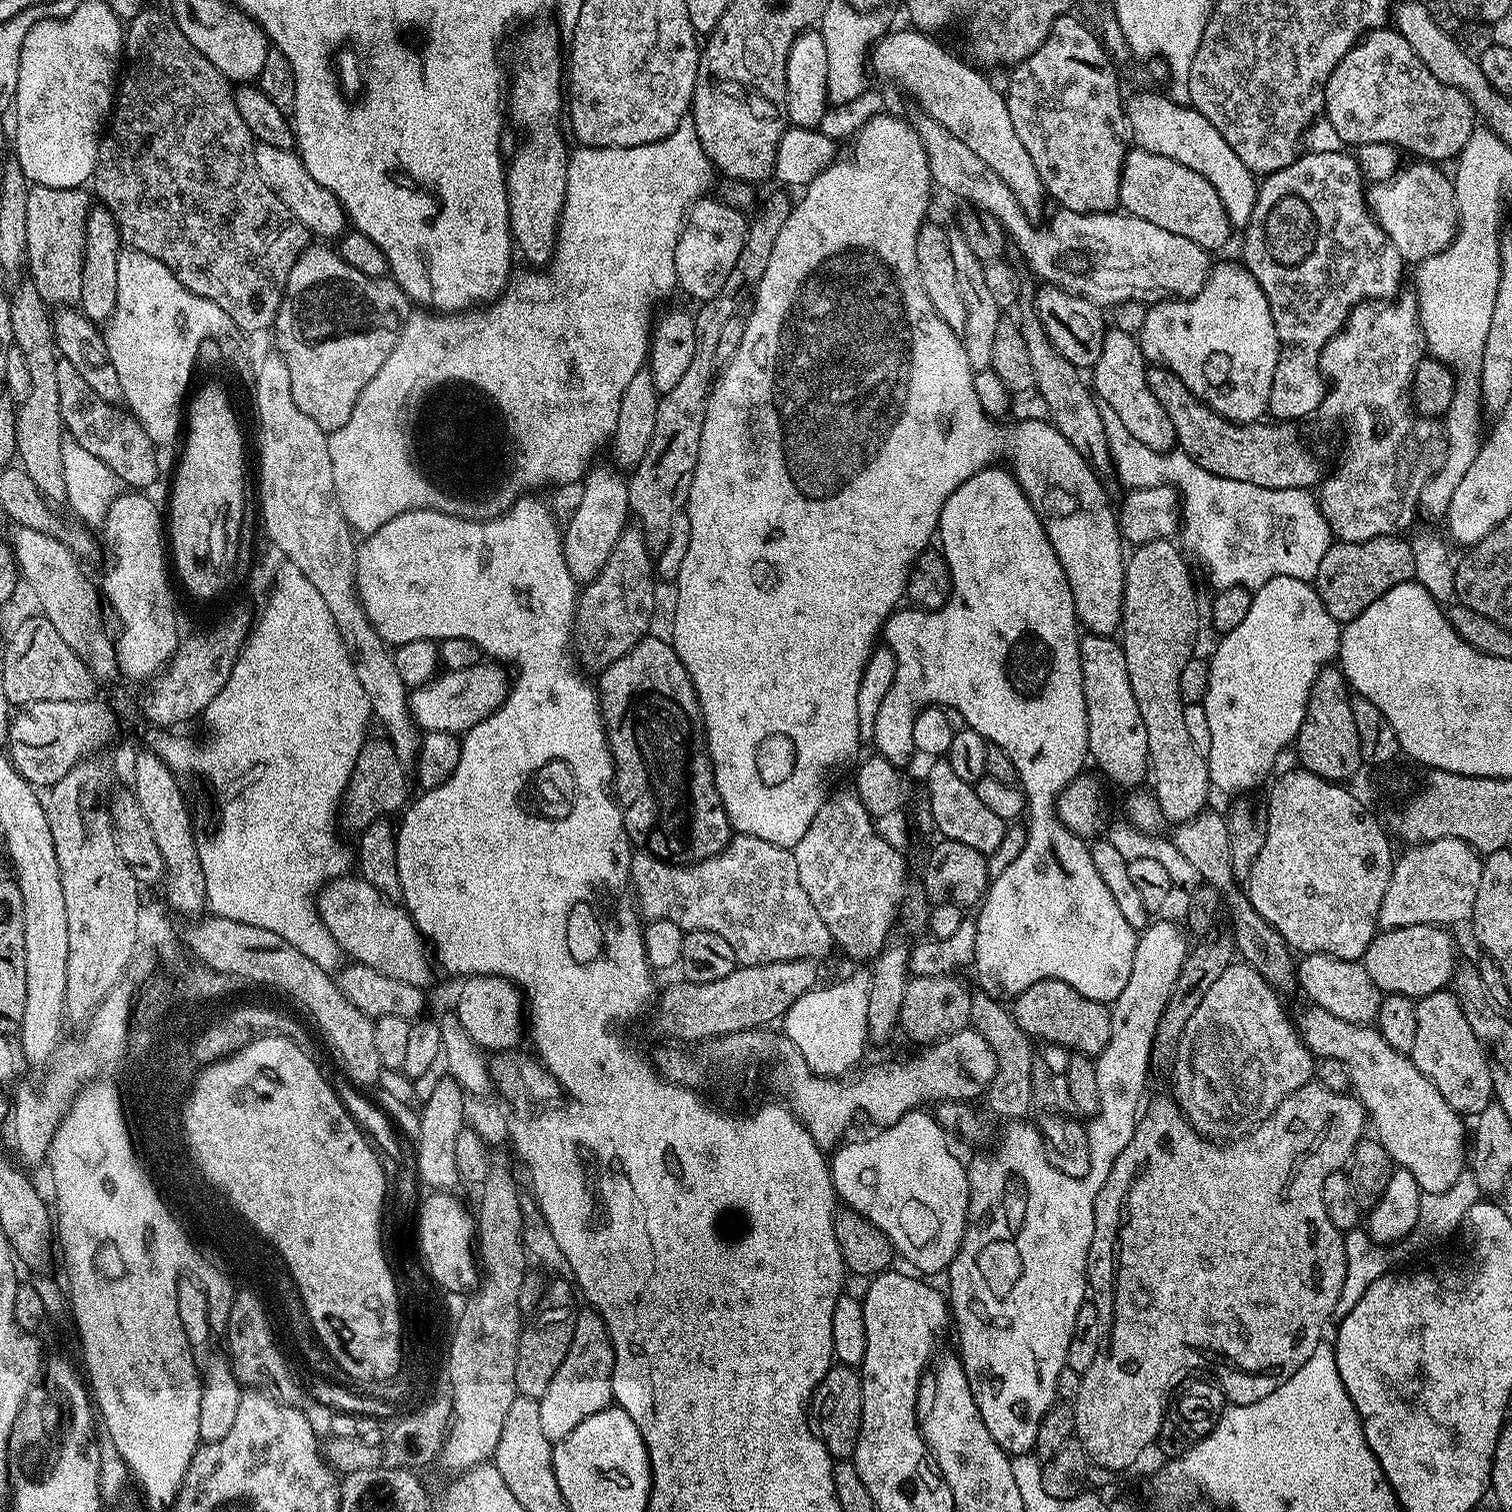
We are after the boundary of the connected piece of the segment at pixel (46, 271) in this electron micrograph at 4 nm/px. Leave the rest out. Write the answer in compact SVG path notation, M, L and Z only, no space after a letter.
M29 187L26 198L26 272L49 306L75 305L82 294L82 262L86 247L86 218L90 201L83 187Z

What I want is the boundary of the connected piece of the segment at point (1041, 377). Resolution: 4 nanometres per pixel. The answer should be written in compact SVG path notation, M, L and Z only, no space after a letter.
M1021 295L1018 301L1018 323L1022 330L1022 338L1026 338L1026 351L1030 354L1030 366L1034 366L1035 391L1040 392L1044 404L1048 407L1047 419L1082 454L1088 465L1101 477L1111 477L1114 472L1110 446L1106 438L1106 426L1102 426L1101 405L1090 387L1089 381L1082 377L1081 369L1076 368L1050 342L1046 330L1036 313L1036 305L1031 295Z

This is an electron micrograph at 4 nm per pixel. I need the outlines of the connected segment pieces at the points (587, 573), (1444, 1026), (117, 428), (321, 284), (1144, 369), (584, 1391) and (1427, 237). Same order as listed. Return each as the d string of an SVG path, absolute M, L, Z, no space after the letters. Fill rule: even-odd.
M593 466L588 469L582 480L584 489L580 492L580 501L572 512L572 521L562 532L566 566L570 566L570 574L578 582L598 578L602 566L606 566L606 558L610 558L610 550L614 550L614 542L618 542L630 524L628 480L620 477L621 473L615 467L612 468Z
M1448 990L1421 996L1415 1005L1418 1031L1410 1053L1414 1066L1438 1086L1438 1094L1442 1094L1461 1117L1475 1118L1486 1105L1493 1103L1494 1093L1486 1054L1482 1054L1478 1046L1478 1038L1474 1038L1474 1030L1470 1030L1462 1006Z
M57 359L56 373L60 414L67 435L109 466L123 485L136 490L148 489L158 476L158 450L141 424L129 413L98 399L68 360Z
M315 246L305 248L304 253L298 258L298 262L294 262L294 266L290 270L290 278L286 278L284 297L280 303L280 309L276 315L274 325L276 340L280 343L278 345L279 351L283 355L286 366L290 366L290 390L294 394L294 402L298 402L298 410L302 410L302 414L314 418L314 422L318 422L318 426L323 432L331 434L342 426L346 426L346 422L350 418L350 414L354 410L354 406L358 402L358 398L362 394L366 382L370 382L370 378L374 378L374 374L378 374L382 362L386 362L386 358L390 358L390 350L394 350L394 346L400 337L400 329L403 328L404 321L409 312L410 301L404 295L404 291L396 285L395 280L367 276L362 271L355 269L354 266L348 265L346 261L342 260L339 251L332 249L331 252L328 248L315 248Z
M1109 327L1104 333L1102 354L1098 354L1098 362L1090 370L1090 384L1103 407L1114 410L1114 414L1122 418L1122 426L1126 426L1142 446L1150 446L1150 450L1155 452L1171 452L1177 447L1174 422L1170 422L1170 414L1162 410L1162 402L1158 402L1158 398L1154 398L1154 390L1150 390L1149 367L1139 339Z
M594 1310L581 1311L574 1322L574 1338L570 1342L570 1350L566 1350L566 1358L562 1358L562 1366L558 1366L558 1374L550 1378L550 1386L538 1398L538 1414L542 1425L542 1434L550 1441L561 1440L578 1426L578 1422L586 1422L590 1414L598 1414L598 1410L609 1407L612 1399L612 1371L614 1370L614 1346L608 1333L604 1319Z
M1432 162L1405 163L1397 168L1389 180L1377 180L1367 189L1366 203L1388 240L1409 265L1438 254L1442 242L1456 237L1460 226L1458 202L1454 194L1452 176Z

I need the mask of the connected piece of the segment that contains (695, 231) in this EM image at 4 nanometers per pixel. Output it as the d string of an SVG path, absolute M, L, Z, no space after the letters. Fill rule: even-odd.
M699 199L688 209L680 241L674 253L679 291L682 290L686 295L693 296L696 302L714 298L714 294L722 290L730 270L734 270L738 262L738 254L742 254L742 246L746 242L750 223L749 217L747 215L744 217L745 213L739 207L710 199Z

